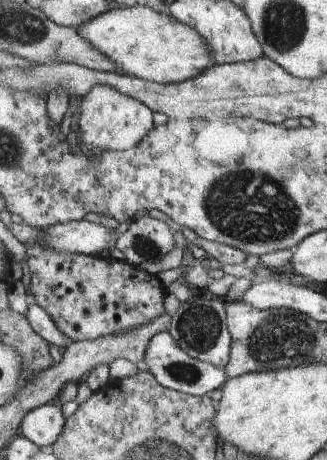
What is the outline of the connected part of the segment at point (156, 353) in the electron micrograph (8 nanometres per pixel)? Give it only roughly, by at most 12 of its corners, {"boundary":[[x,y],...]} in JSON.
{"boundary":[[169,330],[152,337],[144,361],[162,386],[206,396],[230,379],[190,356]]}

